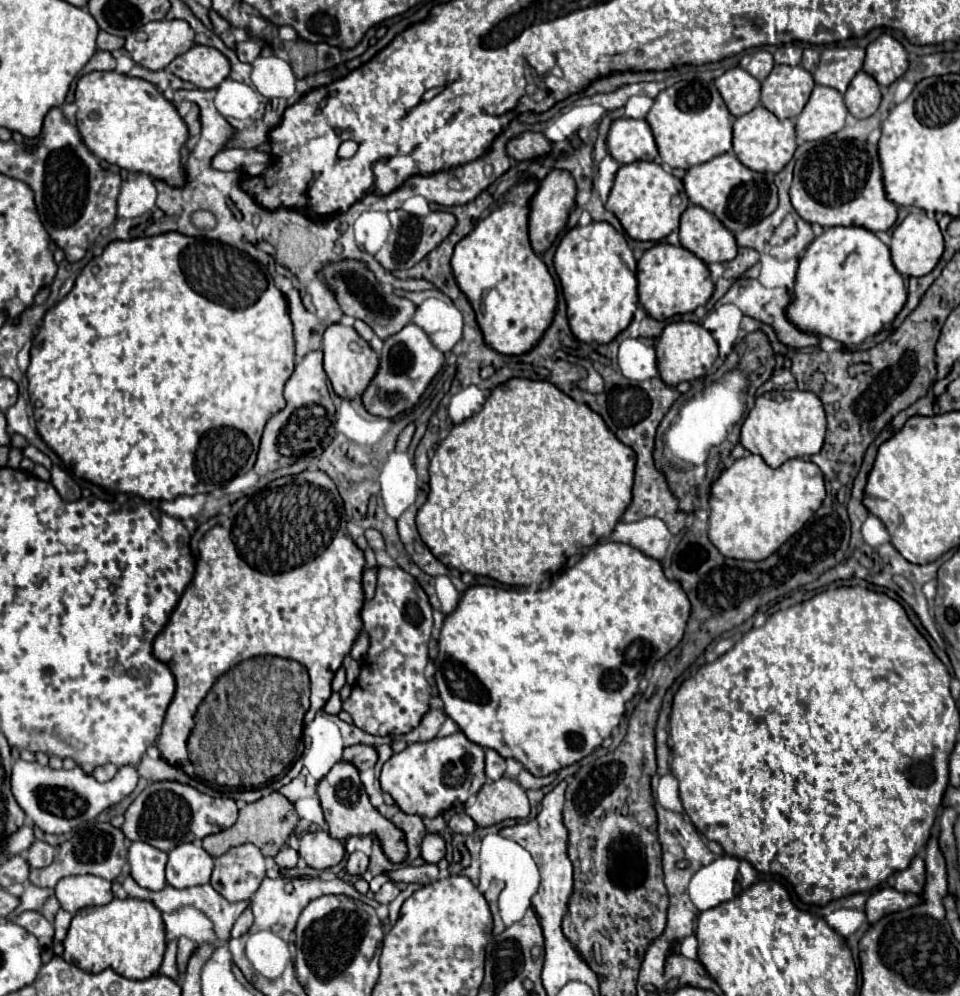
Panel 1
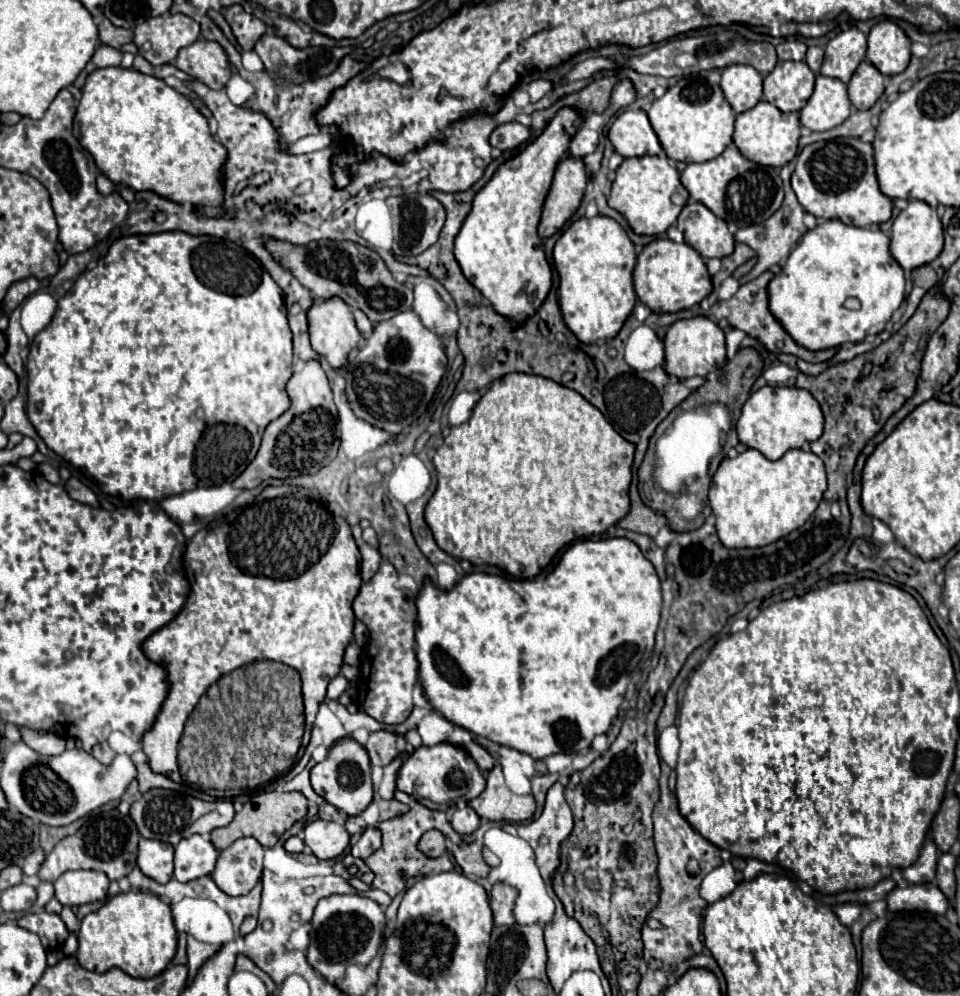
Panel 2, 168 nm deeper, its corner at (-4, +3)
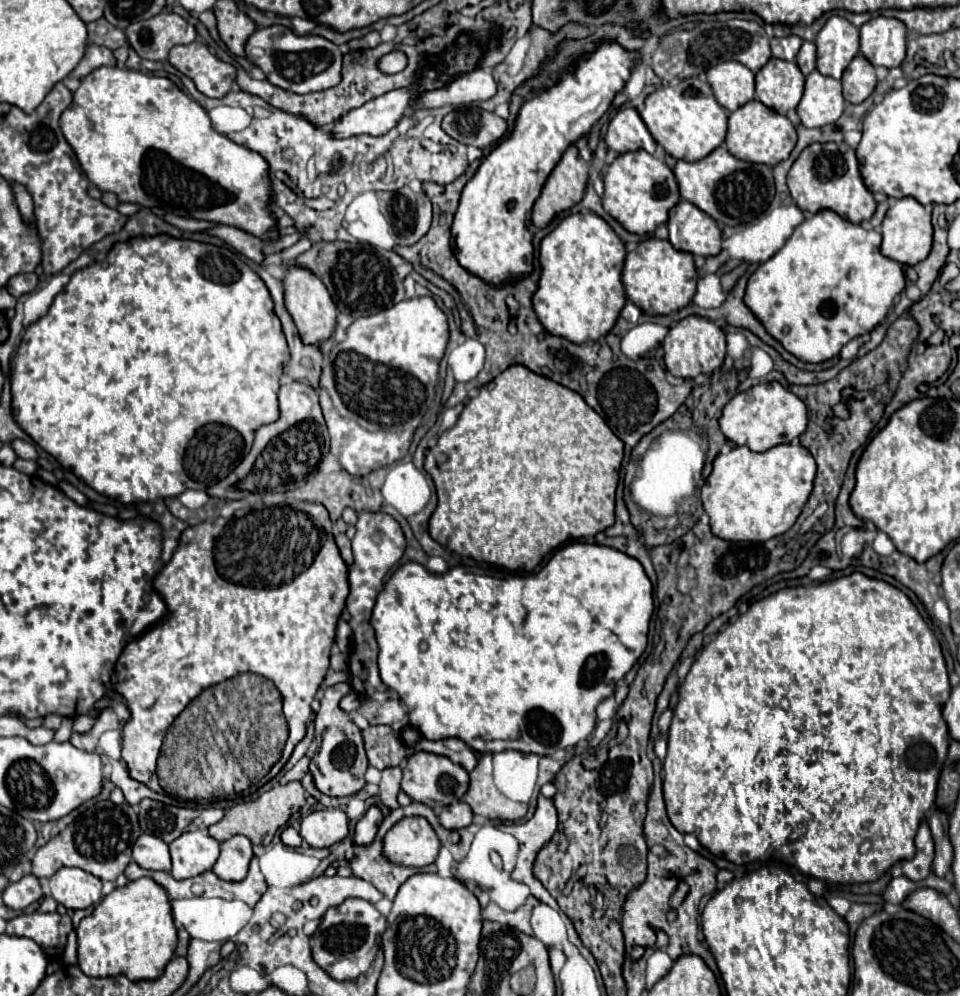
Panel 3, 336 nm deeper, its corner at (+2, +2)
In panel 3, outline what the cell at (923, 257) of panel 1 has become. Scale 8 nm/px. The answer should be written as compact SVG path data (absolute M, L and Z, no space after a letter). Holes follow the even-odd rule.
M914 197L896 199L882 221L882 255L902 265L916 265L926 259L932 243L933 225L930 223L930 213L924 209L924 205L920 205Z

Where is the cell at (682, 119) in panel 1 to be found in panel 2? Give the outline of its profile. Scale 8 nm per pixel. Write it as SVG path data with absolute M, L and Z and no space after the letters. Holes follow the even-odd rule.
M688 76L668 88L662 98L654 100L648 118L652 118L652 126L656 126L656 134L660 134L660 144L668 158L692 164L712 160L732 144L736 112L726 102L720 84L710 84L702 76Z

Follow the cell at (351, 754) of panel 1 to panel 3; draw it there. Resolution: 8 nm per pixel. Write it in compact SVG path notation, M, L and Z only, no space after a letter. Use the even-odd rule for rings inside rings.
M374 725L362 731L368 761L376 769L386 769L398 765L406 755L406 745L402 737L392 731L390 725Z

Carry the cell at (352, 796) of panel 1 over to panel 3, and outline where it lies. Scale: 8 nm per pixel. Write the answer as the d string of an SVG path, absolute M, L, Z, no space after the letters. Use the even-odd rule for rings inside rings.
M338 683L338 685L326 687L324 697L320 701L322 703L320 711L316 713L316 719L314 719L316 729L320 729L320 739L318 739L318 751L310 763L310 771L312 771L316 787L324 795L334 795L334 797L354 795L366 785L364 773L368 769L368 759L364 753L362 733L356 727L356 723L348 717L348 713L340 709L340 699L348 691L350 691L348 683Z

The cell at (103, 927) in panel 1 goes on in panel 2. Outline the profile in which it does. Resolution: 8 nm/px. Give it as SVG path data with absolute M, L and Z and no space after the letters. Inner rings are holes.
M122 892L100 910L84 916L78 932L76 958L80 966L92 972L120 968L134 978L158 976L176 954L176 928L170 906L150 892Z

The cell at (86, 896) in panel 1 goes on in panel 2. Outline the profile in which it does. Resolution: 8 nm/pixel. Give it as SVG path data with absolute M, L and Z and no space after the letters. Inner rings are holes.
M74 870L64 872L56 882L56 898L66 906L80 906L102 900L108 894L110 880L104 872Z

